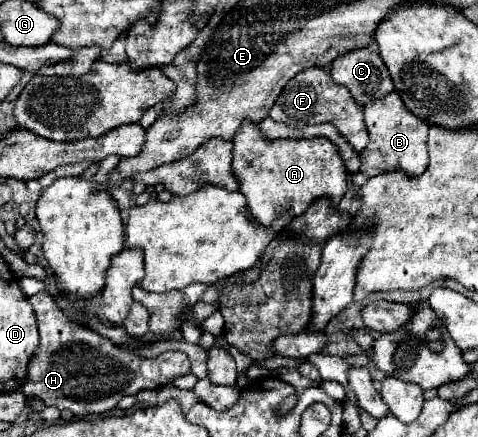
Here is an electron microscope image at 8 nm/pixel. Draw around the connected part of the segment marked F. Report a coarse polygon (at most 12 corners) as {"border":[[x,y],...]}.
{"border":[[325,69],[283,87],[269,117],[289,127],[331,123],[367,145],[363,107]]}

